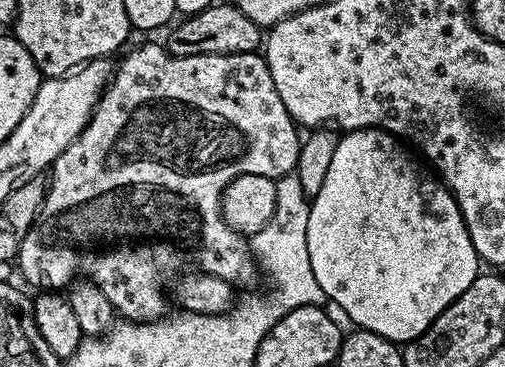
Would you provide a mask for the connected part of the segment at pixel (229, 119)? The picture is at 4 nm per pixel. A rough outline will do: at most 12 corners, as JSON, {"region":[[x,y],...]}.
{"region":[[146,43],[18,247],[131,323],[256,271],[236,177],[298,165],[261,54]]}

